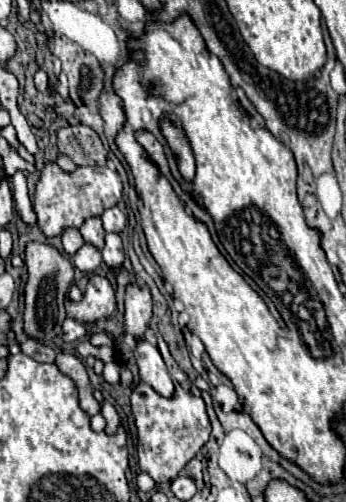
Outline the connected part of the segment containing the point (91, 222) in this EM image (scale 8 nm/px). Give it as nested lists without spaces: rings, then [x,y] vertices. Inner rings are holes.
[[[99,216],[87,218],[87,220],[83,222],[83,226],[79,228],[79,232],[81,232],[81,236],[85,238],[85,242],[95,244],[97,248],[103,248],[105,230],[103,230],[103,224],[101,224],[101,218],[99,218]]]

